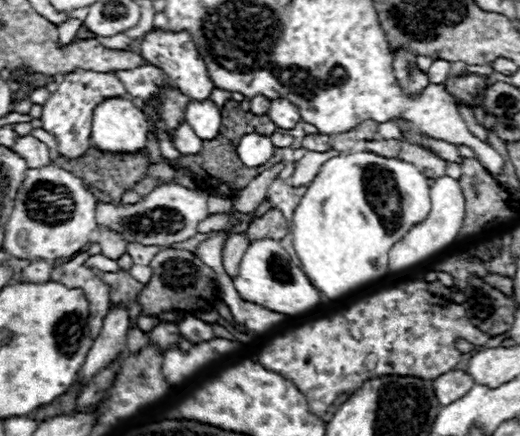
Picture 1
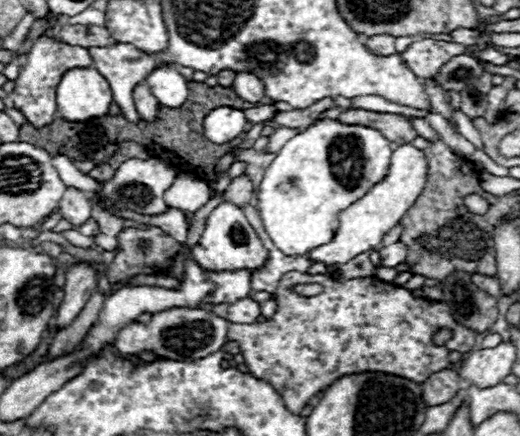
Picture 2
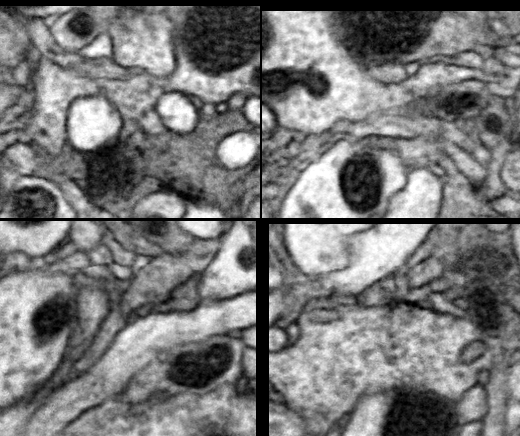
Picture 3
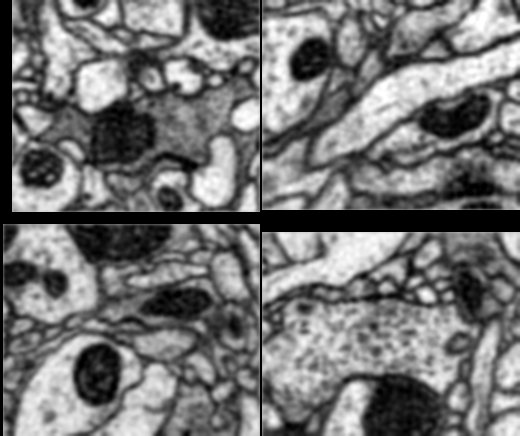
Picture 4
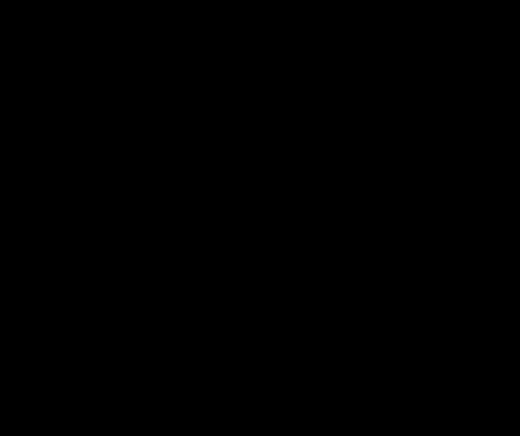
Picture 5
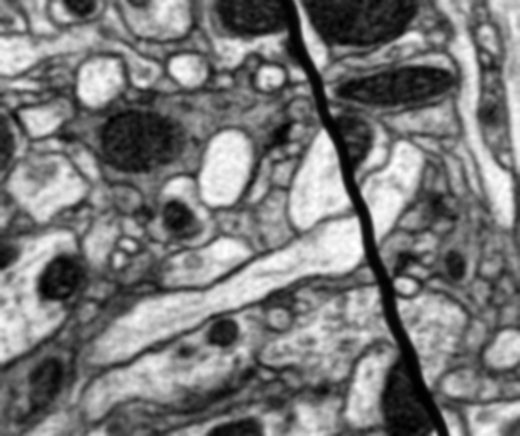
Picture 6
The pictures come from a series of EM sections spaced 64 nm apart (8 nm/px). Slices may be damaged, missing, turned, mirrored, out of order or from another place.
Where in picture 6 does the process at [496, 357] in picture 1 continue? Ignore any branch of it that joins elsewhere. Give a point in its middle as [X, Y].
[509, 346]

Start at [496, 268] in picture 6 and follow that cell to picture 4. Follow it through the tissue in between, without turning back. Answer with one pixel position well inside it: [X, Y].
[505, 291]

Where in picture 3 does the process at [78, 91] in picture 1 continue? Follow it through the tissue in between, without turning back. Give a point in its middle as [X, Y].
[55, 88]

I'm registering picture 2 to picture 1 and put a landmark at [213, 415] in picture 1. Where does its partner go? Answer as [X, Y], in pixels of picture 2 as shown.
[200, 426]

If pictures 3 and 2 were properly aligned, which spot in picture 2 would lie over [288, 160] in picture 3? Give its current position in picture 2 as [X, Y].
[274, 129]

